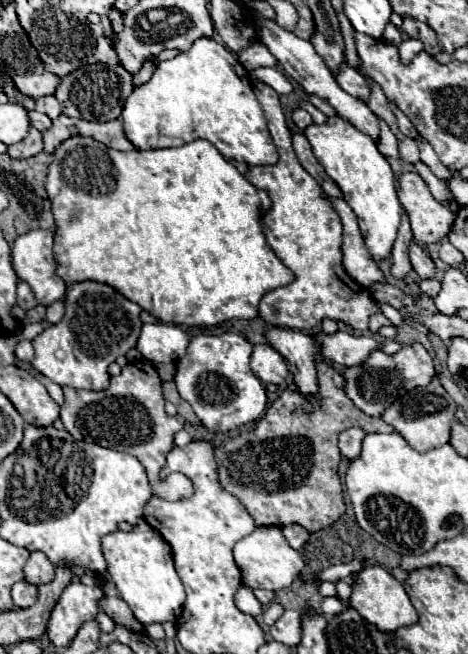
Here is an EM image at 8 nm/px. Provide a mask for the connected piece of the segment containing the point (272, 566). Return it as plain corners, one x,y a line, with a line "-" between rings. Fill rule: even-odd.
274,526
256,528
252,534
238,540
232,552
234,552
236,566
242,572
242,582
246,586
250,586
250,588
264,588
264,590
286,588
286,586
290,586
294,582
294,578
304,568
302,566
302,556
288,546
282,530
274,528

